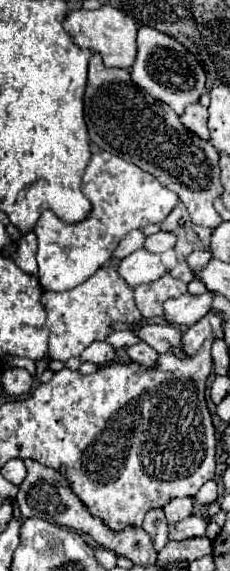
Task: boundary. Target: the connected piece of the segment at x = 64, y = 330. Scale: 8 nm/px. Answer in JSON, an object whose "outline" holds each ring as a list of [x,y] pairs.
{"outline":[[[106,264],[102,266],[94,276],[90,276],[86,282],[78,284],[72,290],[66,292],[42,292],[42,306],[48,314],[46,326],[50,332],[50,358],[66,362],[72,356],[80,356],[84,348],[88,348],[96,340],[104,340],[112,328],[112,322],[122,324],[134,324],[142,316],[138,314],[138,308],[134,304],[134,290],[118,278],[118,272],[114,266]]]}

